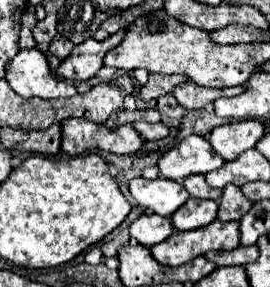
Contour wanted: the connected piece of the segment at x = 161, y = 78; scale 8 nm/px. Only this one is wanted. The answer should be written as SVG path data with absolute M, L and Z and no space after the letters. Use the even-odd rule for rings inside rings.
M149 73L149 81L139 89L139 97L143 101L151 101L151 99L157 99L161 95L167 95L171 93L171 89L179 83L185 83L187 81L187 75L161 75L161 73Z

